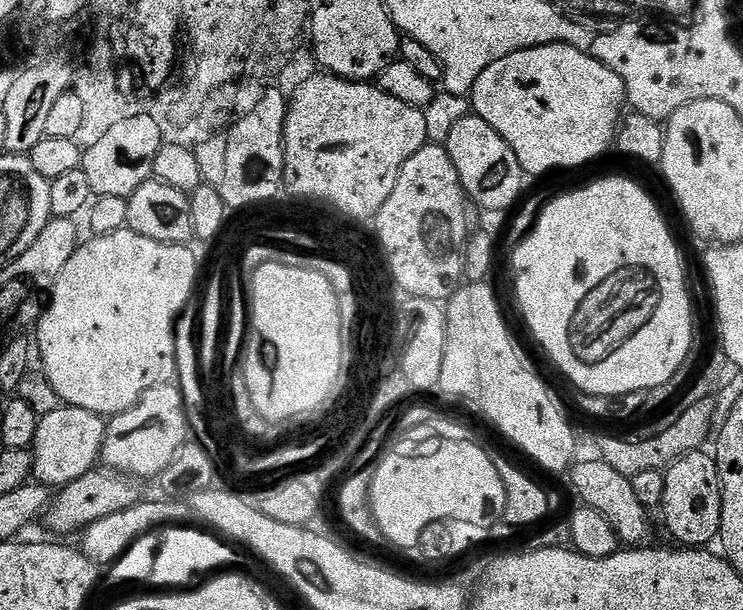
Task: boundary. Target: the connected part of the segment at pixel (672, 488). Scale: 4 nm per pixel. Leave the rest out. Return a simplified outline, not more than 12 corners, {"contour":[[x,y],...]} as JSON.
{"contour":[[701,450],[664,472],[658,512],[675,543],[704,548],[722,526],[715,459]]}

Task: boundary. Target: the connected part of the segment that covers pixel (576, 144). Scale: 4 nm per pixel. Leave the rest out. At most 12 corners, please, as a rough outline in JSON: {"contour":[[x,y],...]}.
{"contour":[[543,44],[486,66],[471,111],[529,176],[613,147],[622,78]]}

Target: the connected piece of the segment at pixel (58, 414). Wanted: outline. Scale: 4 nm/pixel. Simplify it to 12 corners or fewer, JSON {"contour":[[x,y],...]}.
{"contour":[[62,406],[30,449],[35,483],[59,490],[101,459],[105,417]]}

